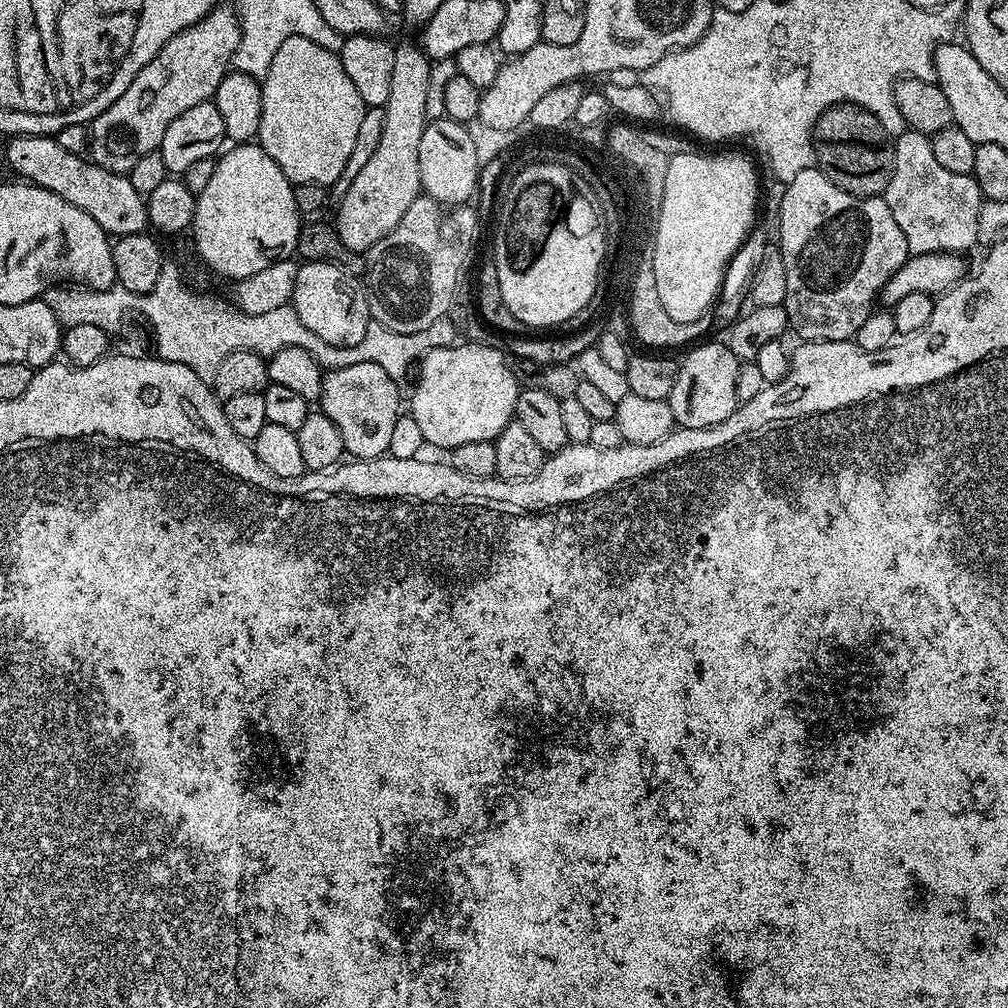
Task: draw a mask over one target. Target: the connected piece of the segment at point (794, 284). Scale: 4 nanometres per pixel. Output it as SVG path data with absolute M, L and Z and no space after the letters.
M816 166L802 170L787 181L785 188L788 189L780 200L778 243L786 267L787 297L783 306L789 329L794 330L798 336L796 338L804 342L851 341L864 325L862 346L867 352L886 350L897 343L898 333L891 311L880 310L884 312L869 318L885 282L908 261L910 255L906 238L902 230L898 230L898 222L894 222L894 214L886 206L883 197L859 197L843 192Z

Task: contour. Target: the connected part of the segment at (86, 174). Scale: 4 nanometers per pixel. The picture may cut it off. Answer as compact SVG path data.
M13 136L7 142L4 156L20 175L17 177L58 194L58 198L70 202L70 206L78 206L78 210L86 210L109 237L138 234L149 227L148 201L134 190L134 182L130 182L125 173L111 172L81 153L66 150L56 136Z

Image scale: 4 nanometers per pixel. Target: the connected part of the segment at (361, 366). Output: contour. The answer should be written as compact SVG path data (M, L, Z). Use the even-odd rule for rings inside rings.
M358 362L354 366L334 368L325 371L323 377L318 408L326 414L326 418L330 418L330 422L334 422L334 426L338 426L344 439L345 453L357 460L374 460L385 455L390 446L390 434L394 430L394 422L402 415L400 392L396 389L399 388L398 381L390 378L390 374L386 374L386 370L382 370L382 366L374 362Z

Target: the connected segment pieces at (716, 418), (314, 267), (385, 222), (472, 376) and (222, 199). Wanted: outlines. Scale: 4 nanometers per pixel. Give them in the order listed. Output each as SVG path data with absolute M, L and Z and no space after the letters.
M700 342L691 349L692 353L679 361L675 384L667 402L681 428L709 428L718 422L726 422L741 403L740 368L742 361L722 342L704 344Z
M313 260L301 263L296 270L296 285L290 303L302 326L314 330L322 342L335 348L349 348L366 338L370 313L365 285L338 266Z
M408 44L405 48L402 46L396 48L396 53L394 54L394 71L390 77L390 98L384 104L384 125L382 126L382 136L381 141L378 142L377 149L374 150L369 158L369 162L366 166L363 166L362 170L359 171L357 178L351 183L350 188L346 190L344 196L339 197L338 204L340 204L340 209L336 212L336 220L334 219L334 227L338 238L342 238L342 242L346 242L346 246L350 246L350 250L359 252L361 254L367 254L374 245L378 242L382 242L382 238L386 238L386 234L390 234L390 230L394 230L394 226L398 226L398 221L402 219L402 214L406 214L406 209L410 207L410 202L414 202L416 196L421 195L422 189L420 186L420 175L418 174L418 142L422 142L422 130L427 121L426 116L426 98L427 98L427 87L430 86L430 74L431 66L433 61L429 60L428 55L424 53L423 47L417 46L416 48L412 44Z
M457 342L451 348L435 348L430 350L419 361L420 377L416 380L416 389L412 392L412 408L410 414L414 422L422 429L425 445L443 450L451 450L463 446L465 442L495 441L498 434L515 417L518 394L522 387L513 365L508 364L504 352L500 348L491 348L488 344L463 344Z
M259 143L229 149L217 159L210 183L197 195L190 237L196 243L197 254L218 275L229 276L229 281L235 282L296 252L302 213L294 202L294 185Z

